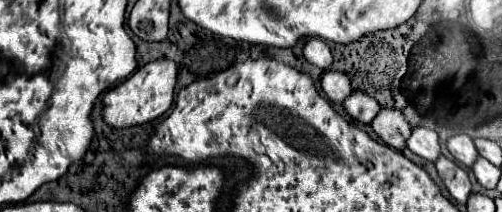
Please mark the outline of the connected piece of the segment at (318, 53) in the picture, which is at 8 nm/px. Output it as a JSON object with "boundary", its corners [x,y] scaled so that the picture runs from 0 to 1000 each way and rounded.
{"boundary":[[[620,179],[620,189],[608,208],[604,255],[608,255],[608,274],[612,274],[620,302],[627,302],[627,311],[635,311],[635,321],[643,321],[643,330],[651,330],[651,321],[663,302],[659,226],[655,226],[643,189],[635,189],[635,179]]]}

